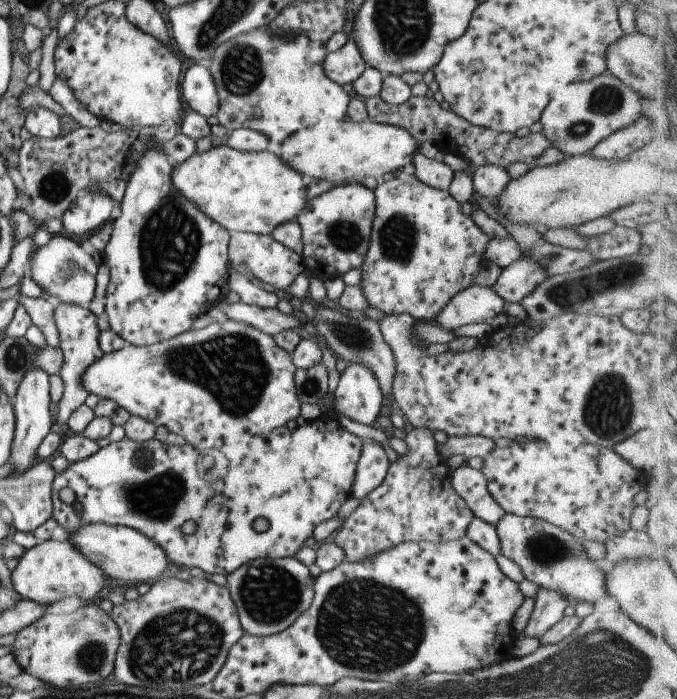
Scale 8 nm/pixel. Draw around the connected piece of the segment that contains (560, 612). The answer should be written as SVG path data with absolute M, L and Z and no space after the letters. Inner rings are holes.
M544 587L539 588L535 601L534 611L521 633L540 640L564 616L570 602L566 595Z

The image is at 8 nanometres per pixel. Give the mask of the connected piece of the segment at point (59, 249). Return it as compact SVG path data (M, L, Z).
M66 234L53 235L49 242L45 245L34 249L27 263L27 274L42 289L44 299L50 300L55 304L80 305L88 307L95 296L95 276L99 269L97 260L91 255L87 249L87 244L80 244L78 241Z

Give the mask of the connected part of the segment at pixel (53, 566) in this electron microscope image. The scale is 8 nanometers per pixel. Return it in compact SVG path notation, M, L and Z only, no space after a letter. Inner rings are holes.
M50 539L25 550L19 558L17 568L11 571L12 586L22 599L50 604L72 596L97 601L106 583L104 576L100 567L91 563L66 539L60 541Z

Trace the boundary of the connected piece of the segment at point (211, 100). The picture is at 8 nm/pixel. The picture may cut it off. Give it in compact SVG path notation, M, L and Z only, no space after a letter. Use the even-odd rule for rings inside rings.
M197 62L184 74L182 86L184 100L193 111L206 118L214 116L220 106L214 81L207 64Z

